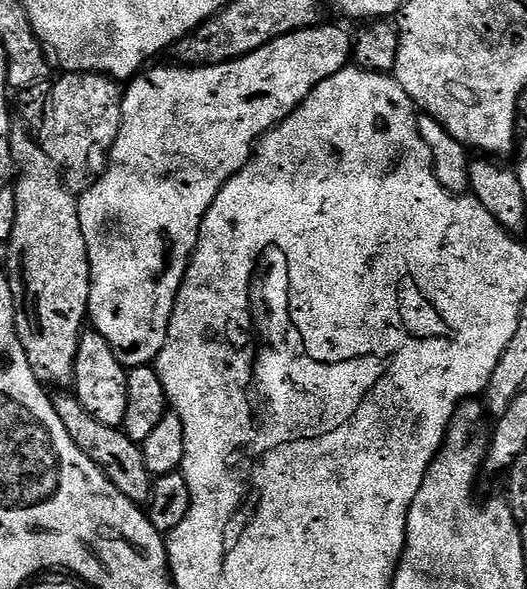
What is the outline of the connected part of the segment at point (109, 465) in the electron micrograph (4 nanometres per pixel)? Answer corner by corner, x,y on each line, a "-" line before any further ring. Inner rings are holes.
56,394
53,402
57,417
61,417
61,425
65,425
77,449
81,449
81,453
85,453
85,457
89,457
89,461
93,461
93,465
97,465
101,473
105,473
107,480
126,499
140,505
146,504
151,497
153,476
145,465
142,446
132,441
120,428
101,425
101,421
97,421
97,417
93,417
93,413
89,413
89,409
85,409
85,405
81,405
81,401
76,399
74,394

